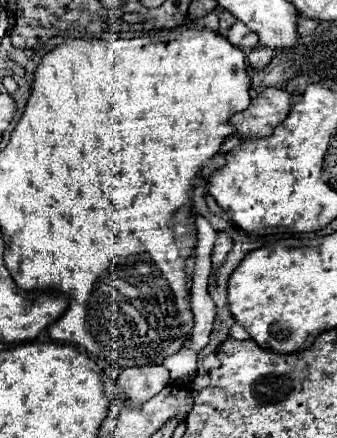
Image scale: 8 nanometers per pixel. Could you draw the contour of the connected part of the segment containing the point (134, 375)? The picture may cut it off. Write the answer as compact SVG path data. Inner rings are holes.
M160 364L118 370L118 386L122 388L126 400L130 400L134 406L144 404L148 398L156 396L168 384L170 384L168 370Z

